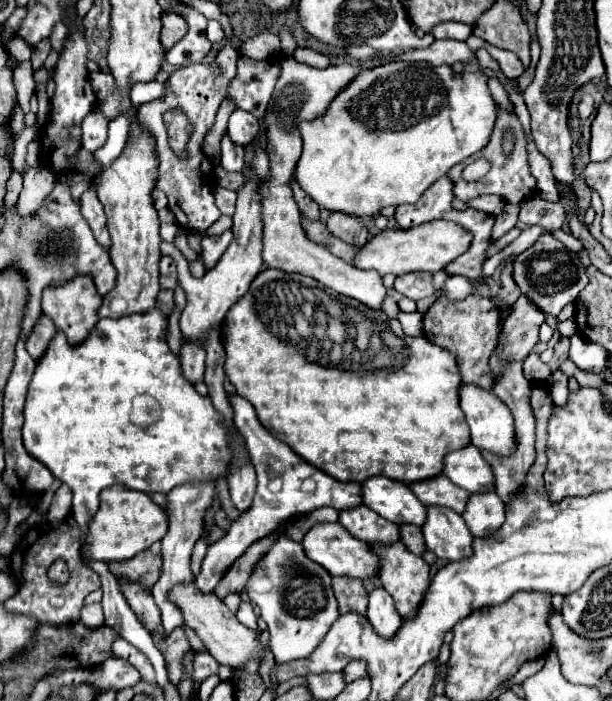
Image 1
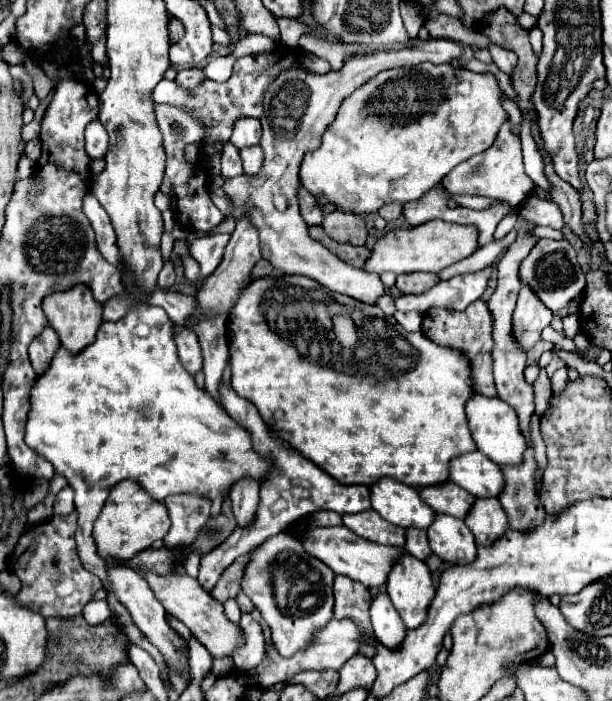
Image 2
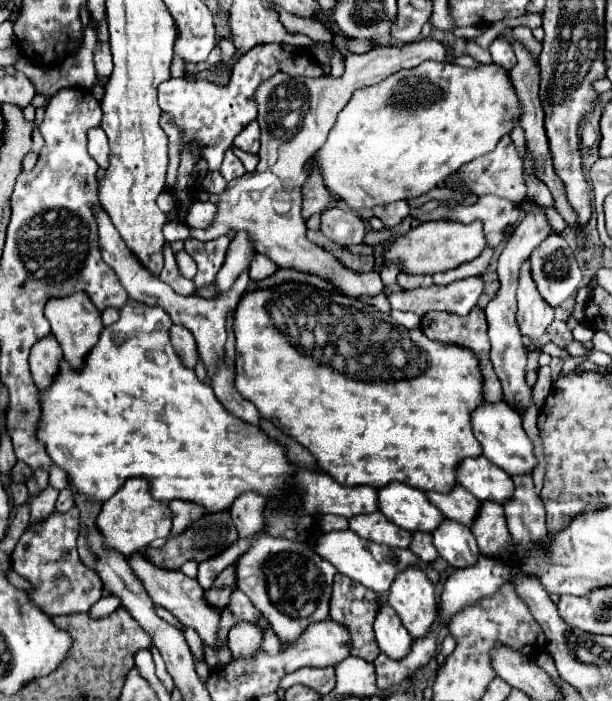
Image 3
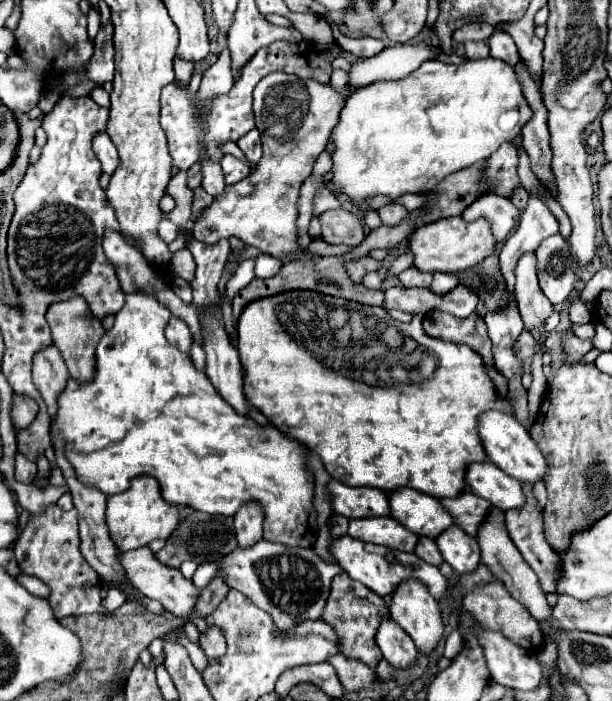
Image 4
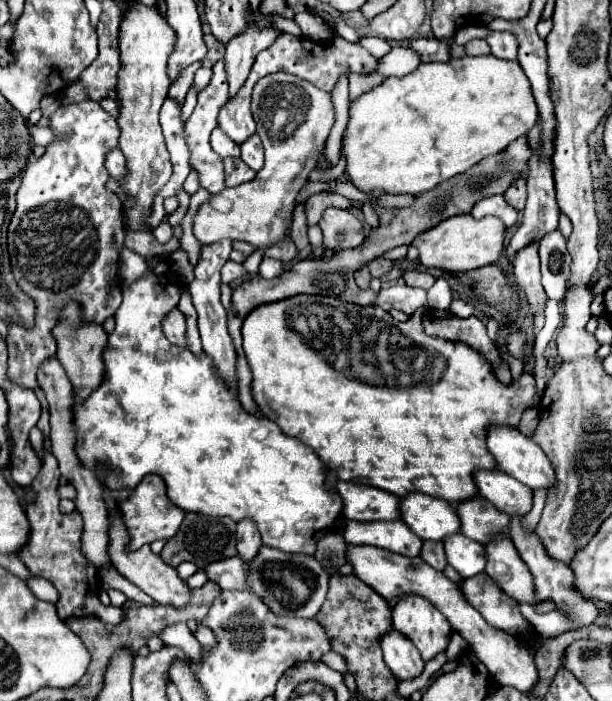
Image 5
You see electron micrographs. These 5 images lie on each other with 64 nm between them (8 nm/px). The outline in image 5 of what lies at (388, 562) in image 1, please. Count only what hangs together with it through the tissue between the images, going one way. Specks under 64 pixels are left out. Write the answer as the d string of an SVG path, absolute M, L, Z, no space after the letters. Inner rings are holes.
M404 594L392 608L392 626L408 636L420 650L422 660L444 652L450 638L450 622L420 594Z

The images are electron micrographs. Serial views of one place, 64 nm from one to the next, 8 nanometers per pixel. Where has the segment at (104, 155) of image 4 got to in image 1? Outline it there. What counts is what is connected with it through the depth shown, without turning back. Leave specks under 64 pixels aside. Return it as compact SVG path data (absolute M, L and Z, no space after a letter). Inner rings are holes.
M96 104L90 110L90 114L82 120L82 147L88 152L100 148L106 140L106 128L108 128L108 118L102 114L100 106Z

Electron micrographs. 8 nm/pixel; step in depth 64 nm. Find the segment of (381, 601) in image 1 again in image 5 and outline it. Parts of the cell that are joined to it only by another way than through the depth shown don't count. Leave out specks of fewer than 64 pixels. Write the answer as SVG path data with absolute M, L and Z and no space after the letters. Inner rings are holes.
M390 628L382 638L380 646L384 652L384 662L392 670L392 674L400 680L412 680L424 670L424 660L412 640L408 640L402 632Z

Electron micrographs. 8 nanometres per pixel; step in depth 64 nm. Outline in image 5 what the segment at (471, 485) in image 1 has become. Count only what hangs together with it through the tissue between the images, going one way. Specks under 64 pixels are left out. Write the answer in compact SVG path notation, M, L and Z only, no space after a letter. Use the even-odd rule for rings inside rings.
M476 470L474 484L478 494L496 504L500 512L528 514L532 508L532 490L516 478L498 470Z

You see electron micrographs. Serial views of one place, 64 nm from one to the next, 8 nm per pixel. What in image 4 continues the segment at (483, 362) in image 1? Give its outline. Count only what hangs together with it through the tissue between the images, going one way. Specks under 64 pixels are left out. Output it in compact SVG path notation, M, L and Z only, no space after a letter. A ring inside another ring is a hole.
M428 312L424 316L422 326L424 326L424 332L432 338L466 344L474 352L478 352L486 364L486 372L488 372L490 380L494 382L500 398L506 396L508 382L504 378L500 378L500 374L496 372L496 368L492 364L492 352L490 352L492 344L488 340L486 324L478 312L472 312L468 318L456 318L446 312Z

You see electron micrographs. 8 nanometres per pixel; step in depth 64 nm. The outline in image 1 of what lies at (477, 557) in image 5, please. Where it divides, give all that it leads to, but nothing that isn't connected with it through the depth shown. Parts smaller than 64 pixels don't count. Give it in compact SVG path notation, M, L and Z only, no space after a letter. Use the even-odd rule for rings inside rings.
M426 506L426 522L422 524L426 548L440 560L454 562L472 554L472 534L464 518L452 508Z

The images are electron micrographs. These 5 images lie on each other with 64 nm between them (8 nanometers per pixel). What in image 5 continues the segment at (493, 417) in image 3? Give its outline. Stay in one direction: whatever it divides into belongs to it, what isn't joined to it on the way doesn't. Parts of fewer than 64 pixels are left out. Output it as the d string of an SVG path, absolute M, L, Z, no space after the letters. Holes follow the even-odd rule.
M492 424L492 430L488 430L486 436L488 442L488 450L496 460L498 470L510 474L512 478L516 478L518 482L526 484L528 488L536 490L536 488L550 488L554 482L554 470L552 464L546 460L546 454L538 448L538 444L524 436L520 430L510 428L510 426L500 426L500 424Z

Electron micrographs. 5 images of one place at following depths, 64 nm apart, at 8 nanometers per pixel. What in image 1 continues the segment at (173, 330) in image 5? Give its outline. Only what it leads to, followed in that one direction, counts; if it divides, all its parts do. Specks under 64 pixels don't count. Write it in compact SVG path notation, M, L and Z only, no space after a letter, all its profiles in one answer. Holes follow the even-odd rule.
M184 342L182 352L180 352L180 360L182 360L182 374L188 382L196 384L196 382L204 380L204 368L206 368L204 346L194 344L194 342Z

